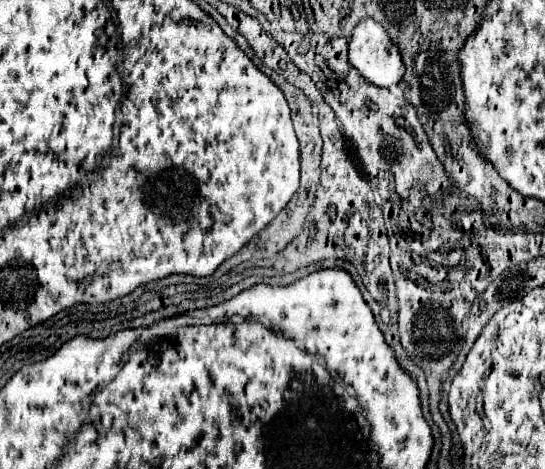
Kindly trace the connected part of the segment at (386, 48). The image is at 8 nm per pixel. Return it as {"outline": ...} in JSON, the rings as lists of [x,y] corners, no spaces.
{"outline":[[[363,18],[357,22],[357,26],[353,28],[353,34],[349,38],[349,50],[347,50],[347,58],[349,62],[359,70],[359,74],[369,80],[375,86],[381,88],[389,88],[395,86],[403,74],[405,74],[405,66],[401,62],[401,54],[399,48],[393,44],[393,40],[389,38],[389,34],[385,32],[385,28],[381,24],[377,24],[373,18]]]}

